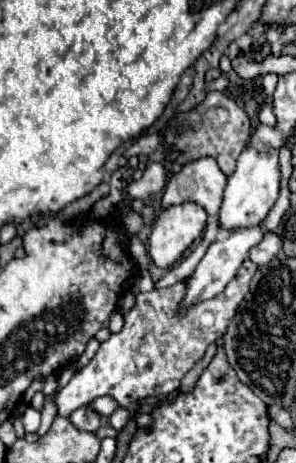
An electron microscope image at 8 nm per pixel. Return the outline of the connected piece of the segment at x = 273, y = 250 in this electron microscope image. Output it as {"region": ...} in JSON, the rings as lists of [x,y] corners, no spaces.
{"region":[[[266,233],[262,243],[258,243],[256,247],[250,249],[250,259],[256,263],[256,265],[264,265],[264,263],[270,263],[272,259],[278,257],[280,253],[280,237],[276,233]]]}

